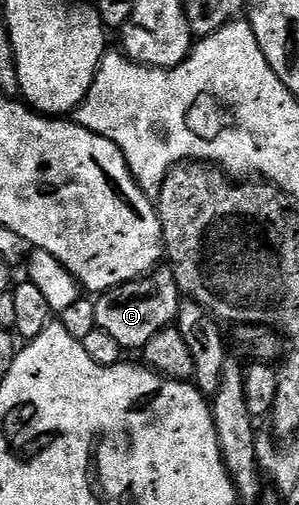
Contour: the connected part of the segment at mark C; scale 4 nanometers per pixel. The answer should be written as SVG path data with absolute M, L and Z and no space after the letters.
M157 269L148 272L140 279L97 294L94 302L97 326L94 333L88 334L82 342L86 353L90 353L90 357L98 361L98 365L109 367L121 362L120 347L139 352L146 345L146 341L154 337L154 333L173 326L182 296L178 281L171 269Z

